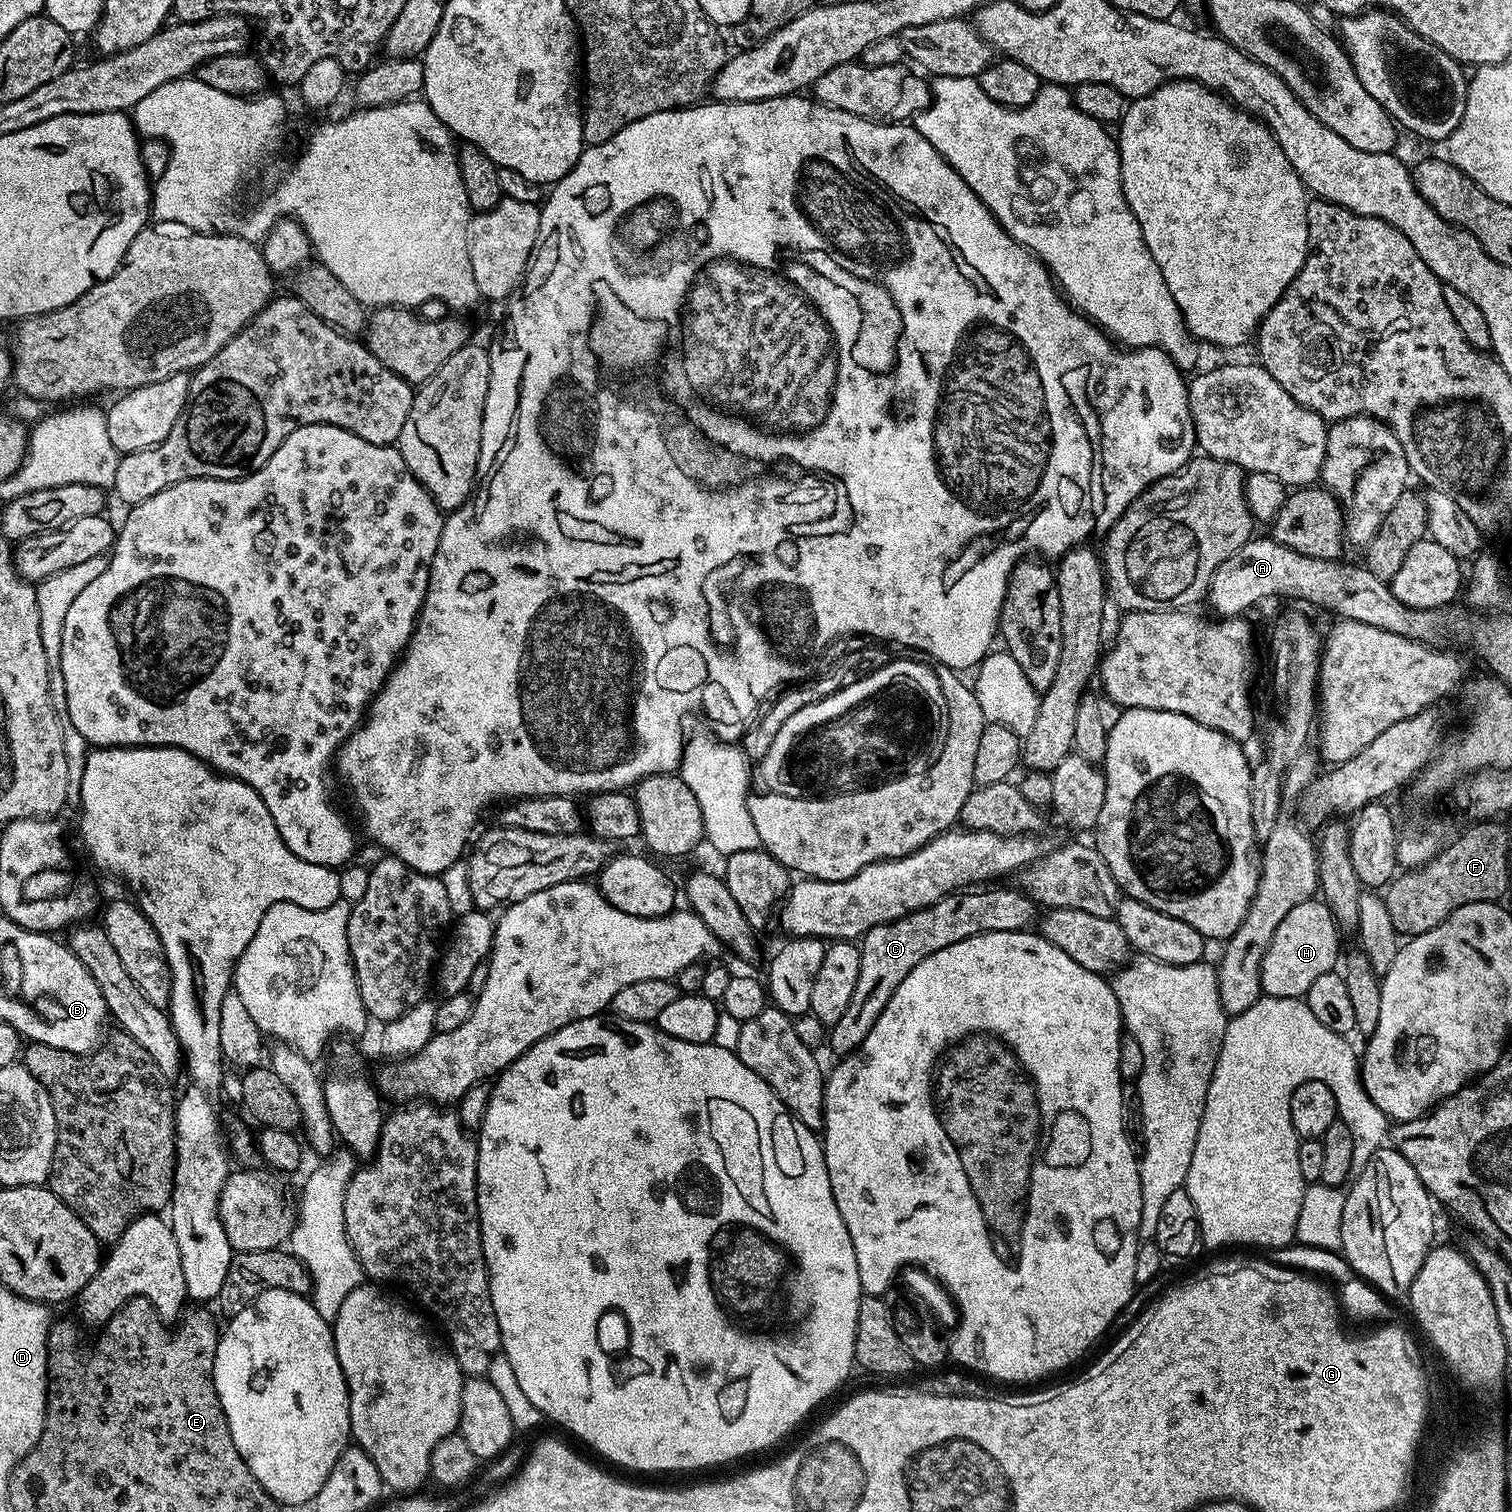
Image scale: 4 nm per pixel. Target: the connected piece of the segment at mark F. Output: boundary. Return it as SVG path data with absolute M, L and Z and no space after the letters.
M1476 822L1471 825L1460 837L1445 844L1437 856L1426 862L1421 868L1404 870L1391 880L1383 889L1382 895L1386 902L1386 910L1390 910L1390 918L1394 922L1396 931L1401 937L1427 937L1454 910L1474 902L1496 902L1500 895L1508 888L1508 832L1500 822Z

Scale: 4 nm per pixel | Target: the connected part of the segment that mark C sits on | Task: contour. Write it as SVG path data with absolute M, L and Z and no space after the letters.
M992 886L949 892L947 896L922 910L914 910L902 918L891 920L889 924L879 924L864 933L859 945L860 969L858 986L854 986L854 998L850 998L846 1014L842 1014L842 1018L831 1025L826 1036L827 1047L832 1047L837 1052L837 1057L847 1057L859 1049L866 1034L870 1034L874 1022L878 1022L878 1014L882 1014L886 1002L890 1002L894 990L902 986L902 978L906 978L906 974L910 974L910 970L914 970L918 962L930 958L930 954L946 946L954 946L954 942L962 942L978 934L1022 932L1037 923L1038 905L1025 892L1021 892L1019 887L988 887Z

